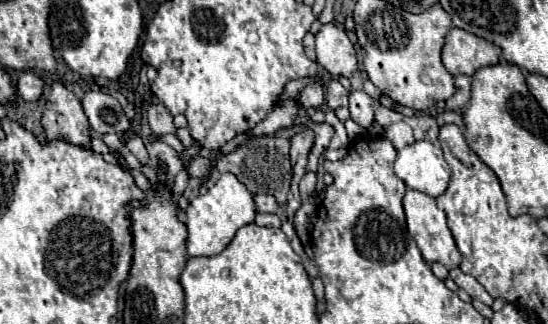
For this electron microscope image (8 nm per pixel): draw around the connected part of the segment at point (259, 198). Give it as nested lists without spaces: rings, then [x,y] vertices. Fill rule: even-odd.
[[[255,195],[255,205],[259,213],[277,213],[279,203],[271,195]]]

